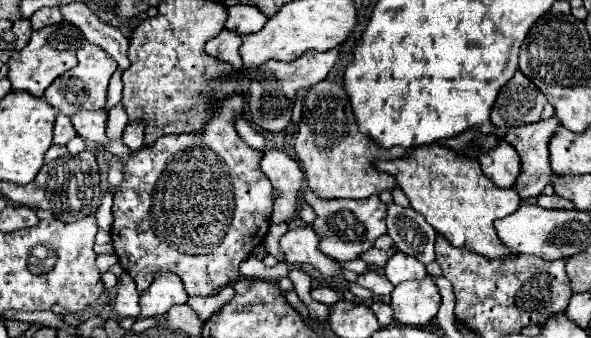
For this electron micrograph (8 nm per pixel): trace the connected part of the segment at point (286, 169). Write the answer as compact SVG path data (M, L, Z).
M267 150L261 158L261 170L271 180L273 188L281 192L275 200L275 210L271 220L275 224L283 220L293 220L299 208L299 192L303 188L303 172L299 164L285 152Z

